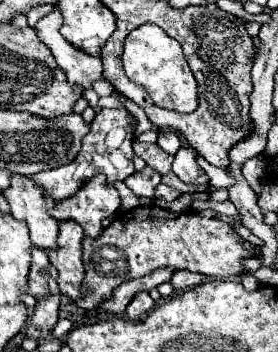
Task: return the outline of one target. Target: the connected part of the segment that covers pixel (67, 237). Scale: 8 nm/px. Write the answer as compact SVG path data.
M71 219L61 221L57 247L53 251L45 249L49 261L59 271L57 277L59 291L73 301L77 299L81 289L81 279L85 277L85 269L81 263L81 239L83 239L83 231L79 223L73 223Z

